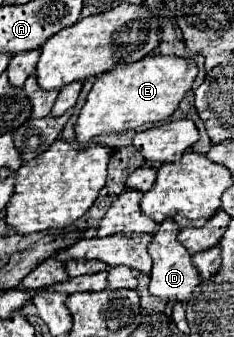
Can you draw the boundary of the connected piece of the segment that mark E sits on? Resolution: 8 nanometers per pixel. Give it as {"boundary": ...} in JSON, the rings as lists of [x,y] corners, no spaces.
{"boundary":[[[147,56],[127,66],[115,66],[99,76],[93,84],[81,114],[75,124],[75,138],[79,146],[87,146],[91,138],[109,132],[137,130],[145,124],[167,120],[179,106],[185,92],[197,76],[197,66],[191,60],[177,56]]]}

